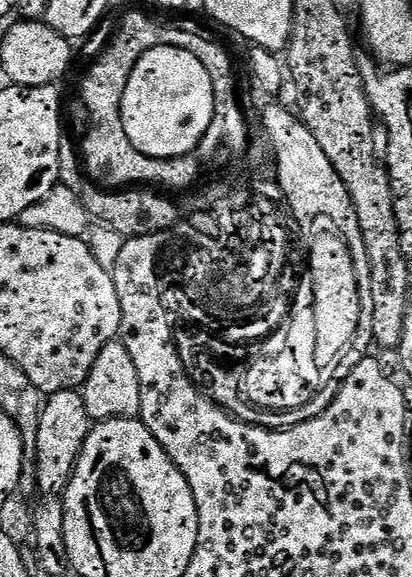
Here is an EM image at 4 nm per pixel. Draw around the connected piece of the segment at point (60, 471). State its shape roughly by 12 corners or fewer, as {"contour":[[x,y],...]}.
{"contour":[[79,390],[44,401],[35,485],[59,498],[93,419]]}

